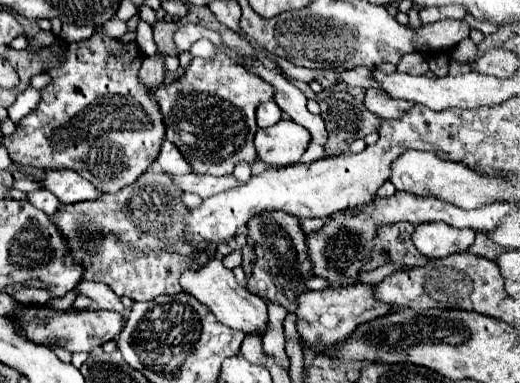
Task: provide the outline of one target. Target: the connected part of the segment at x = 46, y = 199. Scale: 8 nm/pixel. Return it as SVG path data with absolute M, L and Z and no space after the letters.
M37 190L37 192L29 192L29 198L27 198L33 206L37 206L39 210L43 210L45 214L53 216L57 212L57 208L61 206L61 202L57 202L57 196L49 190Z

